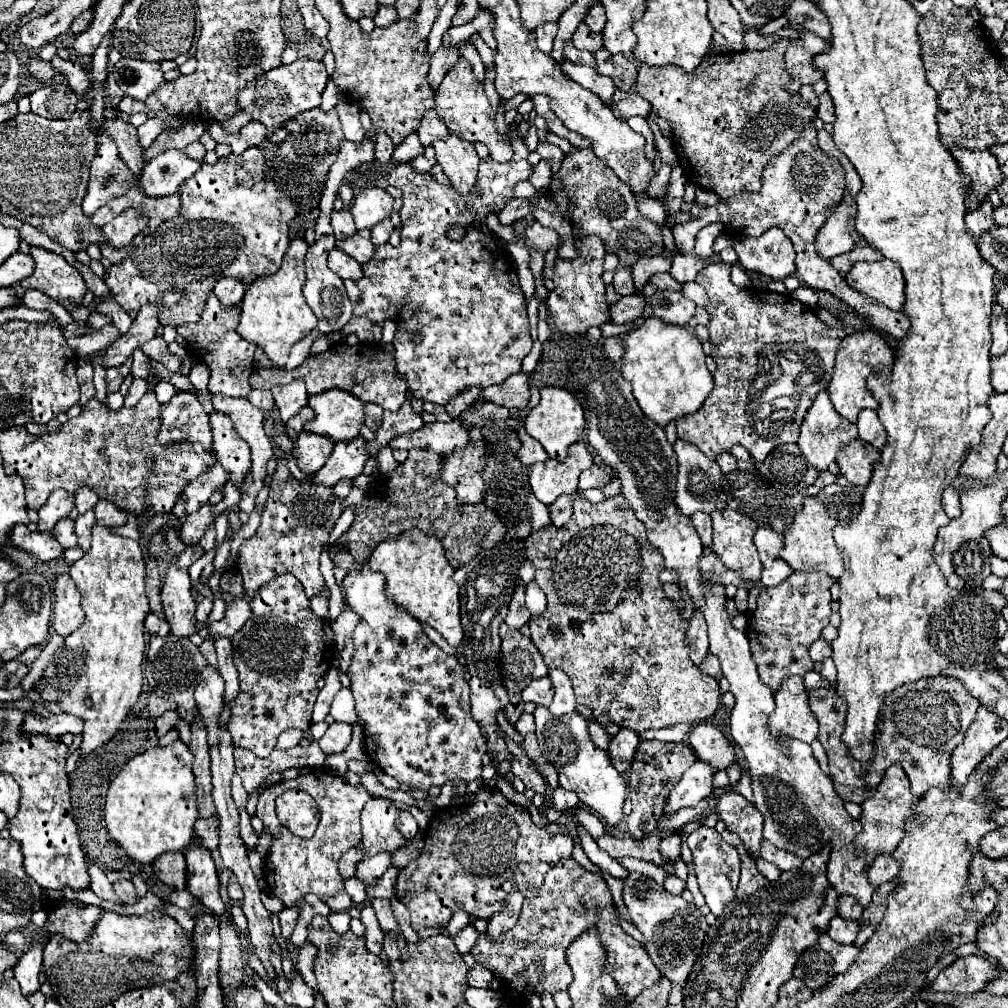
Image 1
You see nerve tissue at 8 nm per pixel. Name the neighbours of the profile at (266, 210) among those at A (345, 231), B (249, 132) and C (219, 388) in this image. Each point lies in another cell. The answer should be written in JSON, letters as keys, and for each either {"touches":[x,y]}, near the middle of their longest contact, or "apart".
{"A":"apart","B":{"touches":[246,150]},"C":{"touches":[200,315]}}

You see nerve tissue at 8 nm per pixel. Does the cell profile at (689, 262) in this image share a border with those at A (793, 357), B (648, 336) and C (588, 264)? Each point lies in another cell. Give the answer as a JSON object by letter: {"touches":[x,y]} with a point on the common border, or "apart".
{"A":{"touches":[700,271]},"B":"apart","C":"apart"}

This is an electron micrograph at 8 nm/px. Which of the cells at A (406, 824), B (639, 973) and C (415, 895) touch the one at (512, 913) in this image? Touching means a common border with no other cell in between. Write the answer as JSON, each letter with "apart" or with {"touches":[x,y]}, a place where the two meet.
{"A":"apart","B":{"touches":[508,929]},"C":{"touches":[505,900]}}

